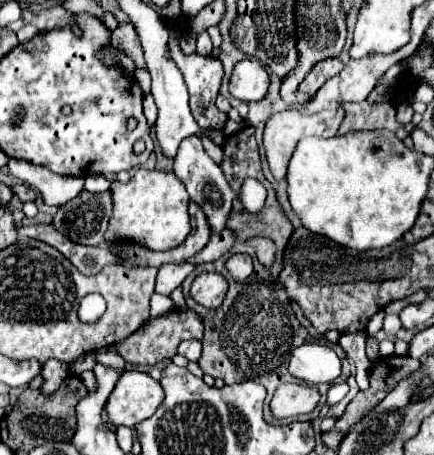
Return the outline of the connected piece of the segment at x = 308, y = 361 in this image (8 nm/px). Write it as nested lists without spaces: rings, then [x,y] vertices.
[[[304,343],[292,353],[290,375],[310,385],[332,383],[340,375],[340,359],[328,345]]]

